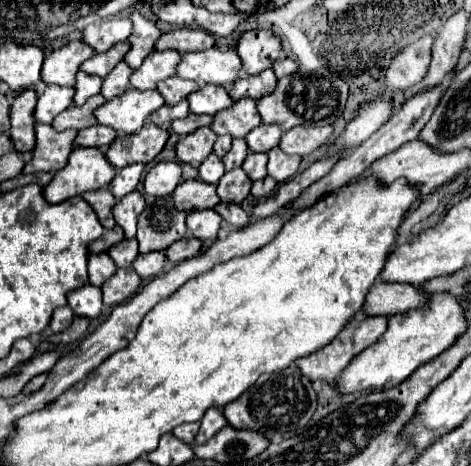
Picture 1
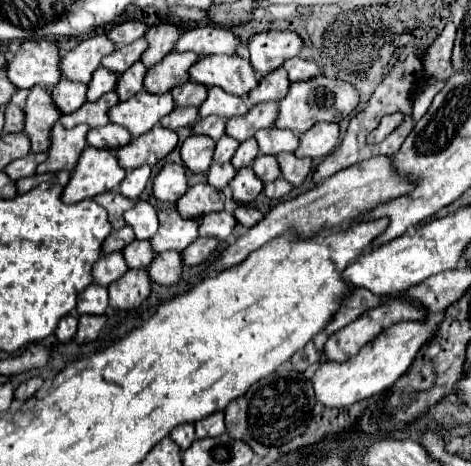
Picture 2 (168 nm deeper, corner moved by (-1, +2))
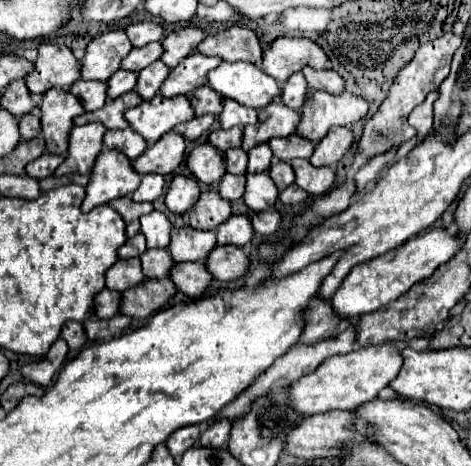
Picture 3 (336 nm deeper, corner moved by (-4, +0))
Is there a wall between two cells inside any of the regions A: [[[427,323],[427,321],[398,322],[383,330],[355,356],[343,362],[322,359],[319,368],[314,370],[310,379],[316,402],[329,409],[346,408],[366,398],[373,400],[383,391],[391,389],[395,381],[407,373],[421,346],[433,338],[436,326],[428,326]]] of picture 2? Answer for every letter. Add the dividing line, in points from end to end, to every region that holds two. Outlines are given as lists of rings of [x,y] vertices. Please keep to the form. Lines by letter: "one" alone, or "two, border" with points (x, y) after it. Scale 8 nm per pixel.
A: one

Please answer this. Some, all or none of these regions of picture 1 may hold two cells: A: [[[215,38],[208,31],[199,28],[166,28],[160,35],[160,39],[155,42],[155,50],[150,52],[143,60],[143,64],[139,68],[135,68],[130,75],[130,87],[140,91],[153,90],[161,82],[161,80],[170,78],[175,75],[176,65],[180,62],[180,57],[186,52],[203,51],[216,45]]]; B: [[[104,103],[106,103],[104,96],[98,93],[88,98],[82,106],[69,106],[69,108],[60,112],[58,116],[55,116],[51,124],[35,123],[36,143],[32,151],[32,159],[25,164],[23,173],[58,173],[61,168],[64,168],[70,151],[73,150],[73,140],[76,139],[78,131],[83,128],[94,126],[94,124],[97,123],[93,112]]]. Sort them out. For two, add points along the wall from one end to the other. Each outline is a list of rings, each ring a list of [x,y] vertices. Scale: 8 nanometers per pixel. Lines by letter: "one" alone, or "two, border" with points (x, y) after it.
A: two, border (155, 49), (175, 49), (181, 54)
B: two, border (50, 125), (57, 130), (73, 128), (77, 131)

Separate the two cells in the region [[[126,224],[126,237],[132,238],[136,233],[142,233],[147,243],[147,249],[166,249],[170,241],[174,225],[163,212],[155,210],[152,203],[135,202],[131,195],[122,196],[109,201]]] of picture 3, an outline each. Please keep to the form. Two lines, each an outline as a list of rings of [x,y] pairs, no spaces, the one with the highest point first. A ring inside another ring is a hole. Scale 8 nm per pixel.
[[[131,195],[111,200],[109,205],[122,216],[122,220],[126,224],[125,233],[127,238],[132,238],[136,233],[139,233],[141,228],[139,222],[140,216],[155,210],[152,203],[135,202],[135,200],[132,200]]]
[[[154,210],[149,212],[149,214],[140,216],[139,222],[141,225],[139,233],[142,233],[145,237],[147,249],[166,249],[171,233],[174,232],[175,225],[170,222],[170,218],[163,214],[163,212]]]

